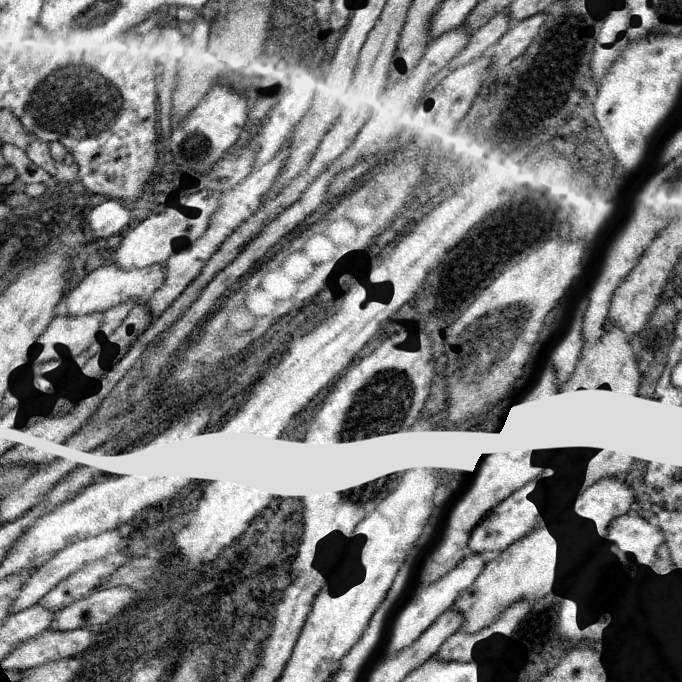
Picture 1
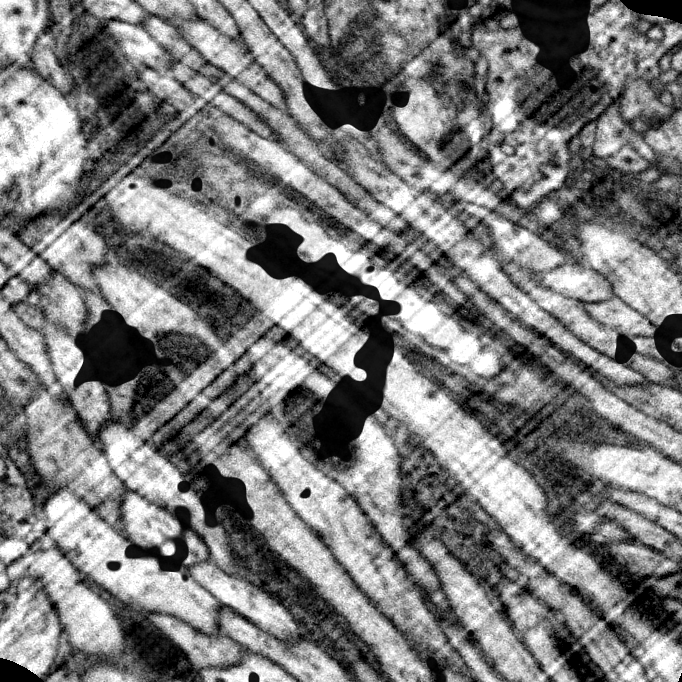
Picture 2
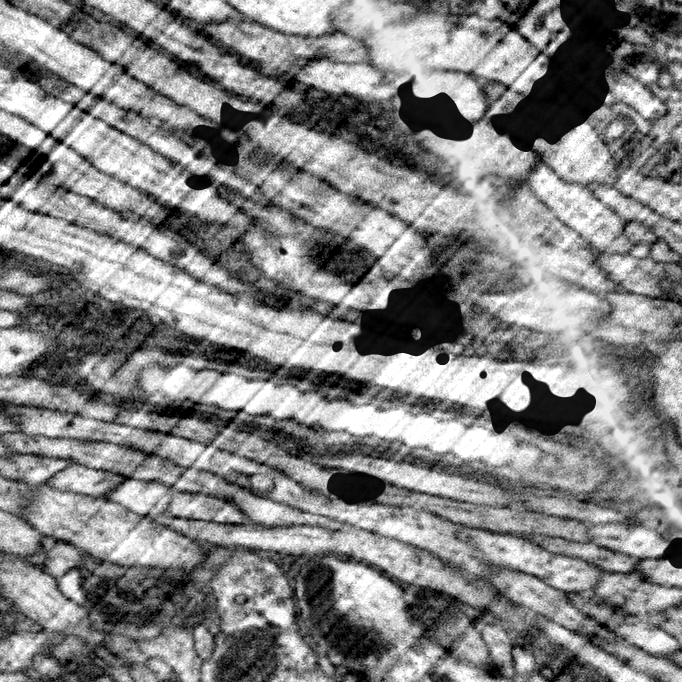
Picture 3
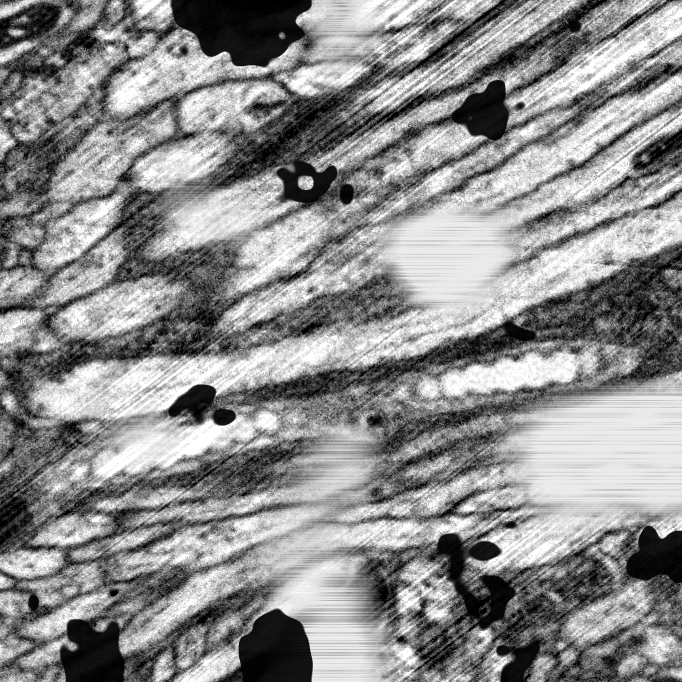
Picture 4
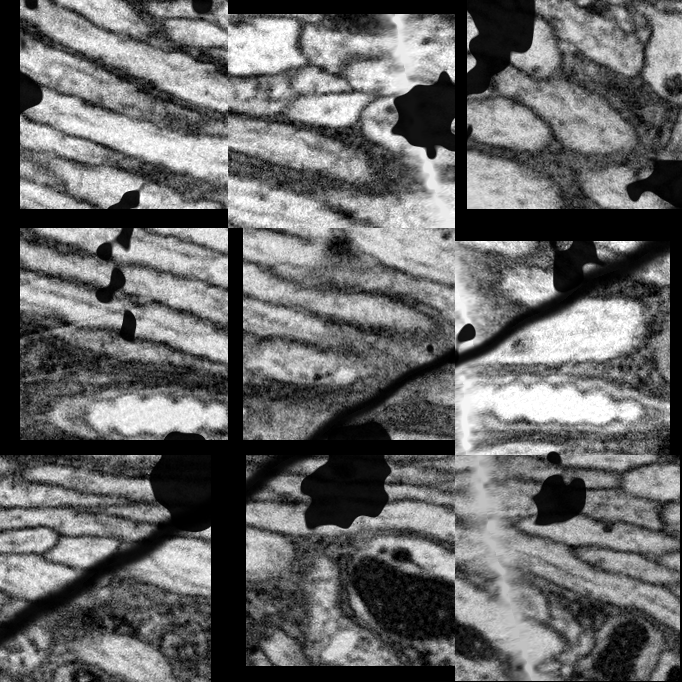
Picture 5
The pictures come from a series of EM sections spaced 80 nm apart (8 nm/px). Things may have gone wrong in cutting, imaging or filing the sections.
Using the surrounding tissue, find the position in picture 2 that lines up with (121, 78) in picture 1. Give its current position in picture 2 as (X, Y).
(515, 74)

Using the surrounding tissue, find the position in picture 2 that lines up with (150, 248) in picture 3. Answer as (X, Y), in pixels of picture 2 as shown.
(483, 511)

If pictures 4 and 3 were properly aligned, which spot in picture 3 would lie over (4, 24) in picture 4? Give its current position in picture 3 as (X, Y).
(671, 16)

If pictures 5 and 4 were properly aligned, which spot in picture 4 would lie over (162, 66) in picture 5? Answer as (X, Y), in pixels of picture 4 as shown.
(493, 39)

